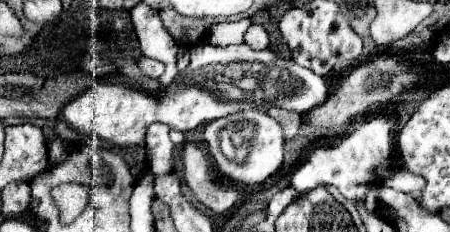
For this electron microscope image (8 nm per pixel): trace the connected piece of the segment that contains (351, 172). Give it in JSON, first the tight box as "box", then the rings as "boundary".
{"box":[290,117,392,201],"boundary":[[[374,117],[374,119],[362,119],[358,121],[354,133],[344,137],[336,147],[328,149],[314,149],[306,163],[302,163],[290,177],[290,185],[302,193],[312,191],[318,185],[334,185],[338,191],[350,199],[356,201],[358,197],[366,197],[368,189],[376,187],[376,175],[374,169],[378,165],[388,163],[390,153],[392,153],[392,121],[384,117]]]}

